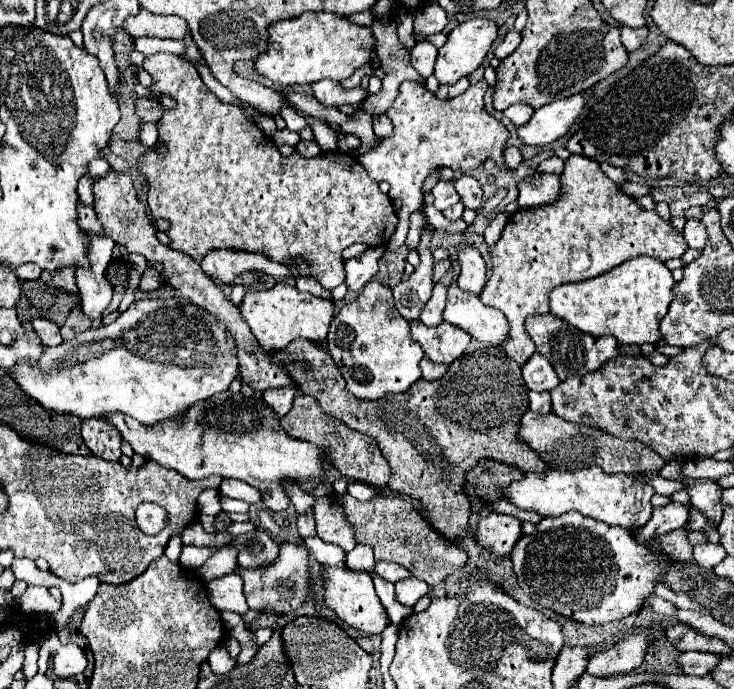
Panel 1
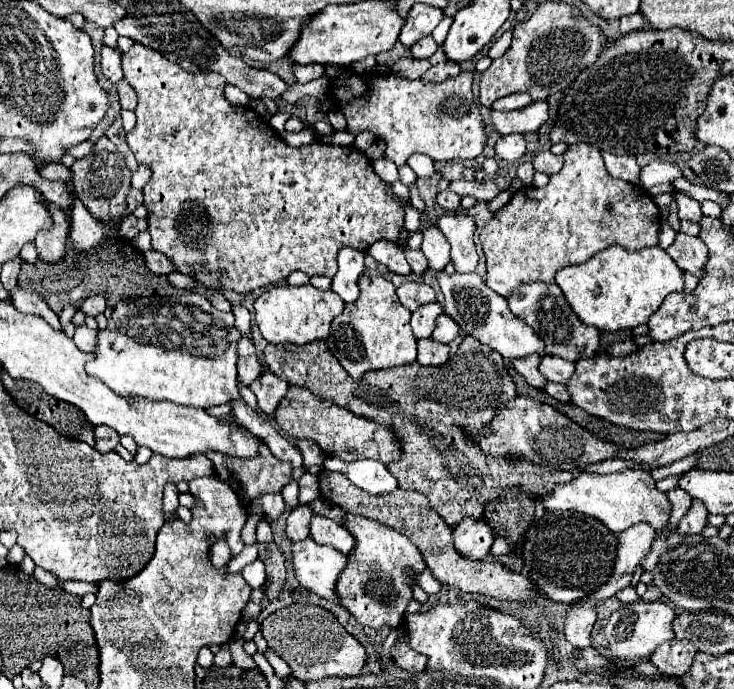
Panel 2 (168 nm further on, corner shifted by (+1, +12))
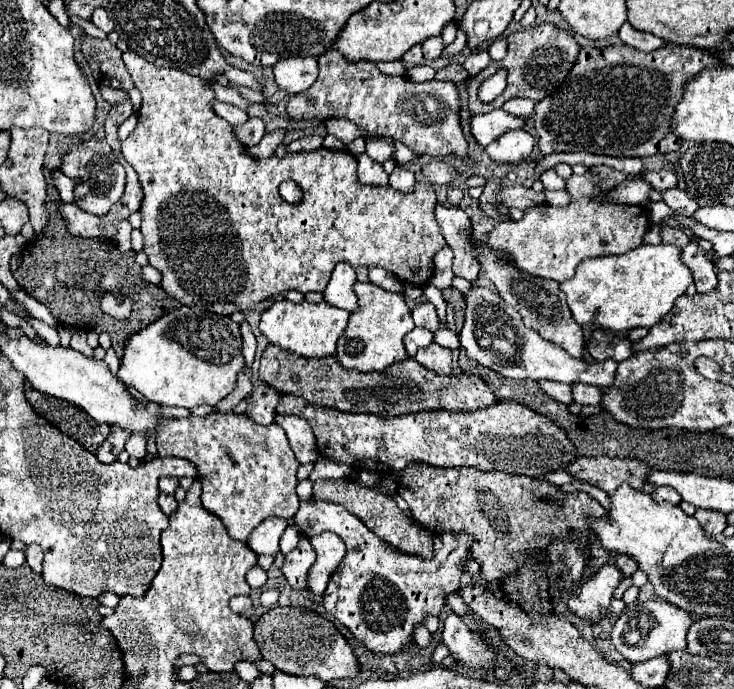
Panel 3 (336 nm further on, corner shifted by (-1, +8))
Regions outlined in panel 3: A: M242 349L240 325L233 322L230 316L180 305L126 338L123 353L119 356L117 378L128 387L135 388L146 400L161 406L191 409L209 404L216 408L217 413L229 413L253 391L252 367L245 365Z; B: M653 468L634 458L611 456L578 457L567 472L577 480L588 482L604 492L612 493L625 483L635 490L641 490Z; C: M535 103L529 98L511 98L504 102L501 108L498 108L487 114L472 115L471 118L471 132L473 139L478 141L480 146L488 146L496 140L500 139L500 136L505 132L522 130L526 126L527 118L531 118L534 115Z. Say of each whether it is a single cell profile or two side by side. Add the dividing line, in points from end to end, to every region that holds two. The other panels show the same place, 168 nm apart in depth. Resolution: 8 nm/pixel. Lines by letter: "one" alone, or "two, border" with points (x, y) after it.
A: two, border (244, 364), (236, 376), (234, 387), (214, 406)
B: one
C: two, border (500, 108), (507, 113), (526, 118)

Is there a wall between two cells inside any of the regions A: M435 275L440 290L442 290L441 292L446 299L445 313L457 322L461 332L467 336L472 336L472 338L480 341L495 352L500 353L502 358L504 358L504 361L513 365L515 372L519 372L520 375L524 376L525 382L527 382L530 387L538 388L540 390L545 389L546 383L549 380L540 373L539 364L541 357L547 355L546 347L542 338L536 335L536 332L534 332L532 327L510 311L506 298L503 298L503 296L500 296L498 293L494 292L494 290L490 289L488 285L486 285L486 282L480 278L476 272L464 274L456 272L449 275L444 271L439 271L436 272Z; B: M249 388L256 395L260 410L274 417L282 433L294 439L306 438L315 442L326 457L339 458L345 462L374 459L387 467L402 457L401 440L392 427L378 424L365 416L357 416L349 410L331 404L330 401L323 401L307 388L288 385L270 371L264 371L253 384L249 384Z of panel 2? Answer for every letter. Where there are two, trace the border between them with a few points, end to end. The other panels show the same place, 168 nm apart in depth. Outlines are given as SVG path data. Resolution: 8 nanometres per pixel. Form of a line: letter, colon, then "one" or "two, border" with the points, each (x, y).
A: two, border (540, 357), (537, 354), (529, 354), (508, 362)
B: two, border (289, 385), (273, 411), (273, 415)

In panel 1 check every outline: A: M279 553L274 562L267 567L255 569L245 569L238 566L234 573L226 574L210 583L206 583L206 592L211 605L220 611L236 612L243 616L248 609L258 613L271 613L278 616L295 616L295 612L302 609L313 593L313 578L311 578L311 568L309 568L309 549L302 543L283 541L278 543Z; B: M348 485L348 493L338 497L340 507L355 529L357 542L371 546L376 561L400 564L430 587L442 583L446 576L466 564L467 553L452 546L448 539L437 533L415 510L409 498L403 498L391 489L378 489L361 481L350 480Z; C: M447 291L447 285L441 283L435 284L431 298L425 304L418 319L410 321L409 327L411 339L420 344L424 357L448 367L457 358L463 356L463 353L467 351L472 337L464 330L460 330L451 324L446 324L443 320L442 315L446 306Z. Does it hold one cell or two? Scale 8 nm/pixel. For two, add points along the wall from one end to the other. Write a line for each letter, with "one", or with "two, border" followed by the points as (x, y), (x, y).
A: two, border (234, 573), (242, 580), (243, 594), (248, 608)
B: two, border (378, 489), (367, 501), (360, 501), (348, 493)
C: two, border (417, 320), (432, 326), (443, 322)

